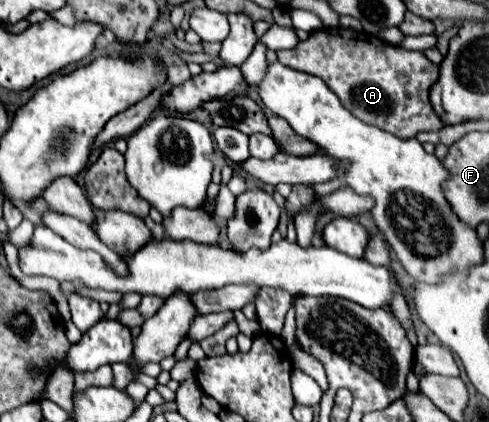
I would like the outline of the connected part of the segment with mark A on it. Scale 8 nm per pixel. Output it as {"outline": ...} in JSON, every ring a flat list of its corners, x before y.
{"outline":[[336,27,314,31,294,49,278,51,278,61,320,77,354,117,396,137,410,139,422,131,444,127,428,99,432,85,440,77,440,67,426,59,422,51,408,51,362,31]]}

